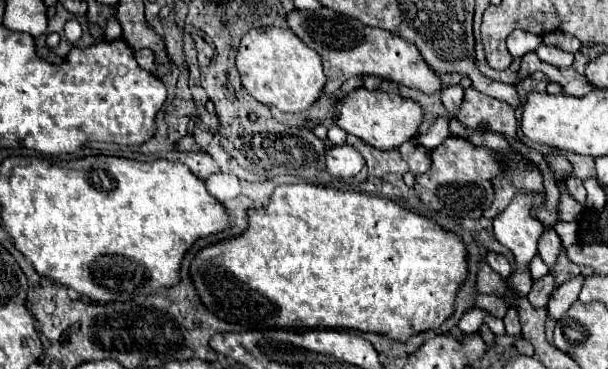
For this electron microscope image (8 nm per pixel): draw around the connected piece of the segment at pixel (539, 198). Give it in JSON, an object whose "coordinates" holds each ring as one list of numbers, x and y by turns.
{"coordinates":[[518,190,516,196,512,198,512,202,506,206,506,210,502,210,496,218,494,218,494,234,498,238,500,244,504,244,506,248,510,248,516,256,516,272,508,278,508,282,512,282,512,290,516,290,516,294,524,294,528,296,530,286,532,286,532,276,528,272,530,260,534,258,534,254,538,252,538,238,542,234,542,224,538,220,534,220,530,216,530,212,534,208,544,206,546,202,546,192,542,194,524,194,524,190]]}

